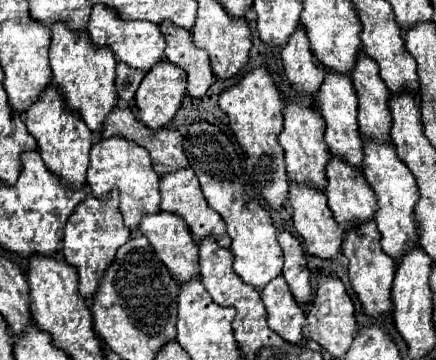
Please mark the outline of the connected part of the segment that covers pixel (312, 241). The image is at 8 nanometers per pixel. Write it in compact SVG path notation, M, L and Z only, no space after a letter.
M290 184L290 206L294 210L292 220L294 220L294 228L296 232L304 238L306 250L312 256L318 256L322 260L334 260L342 254L342 240L344 240L344 230L336 224L332 210L326 204L326 196L324 192L316 192L310 186L296 186Z

